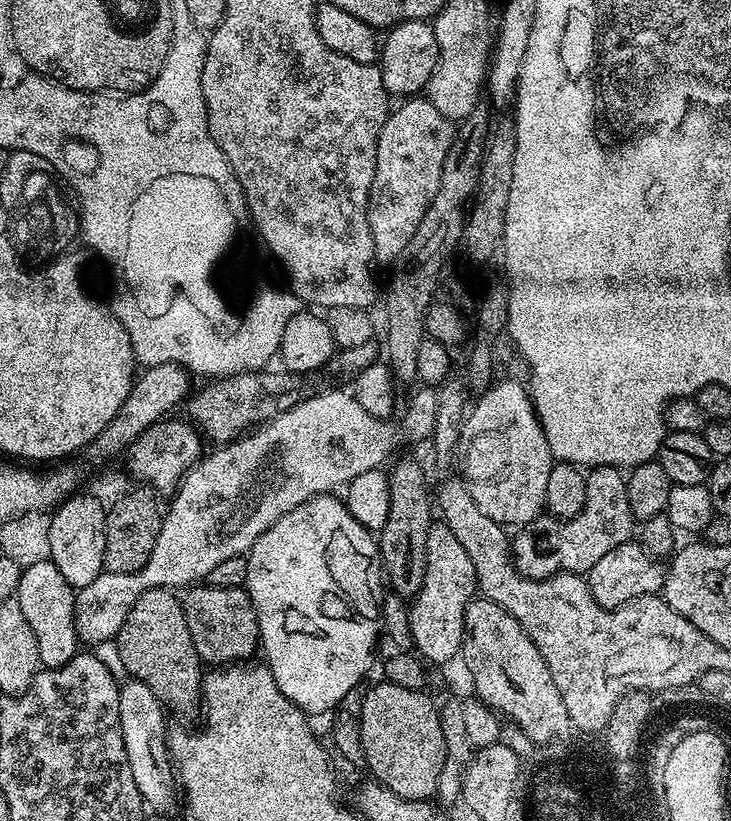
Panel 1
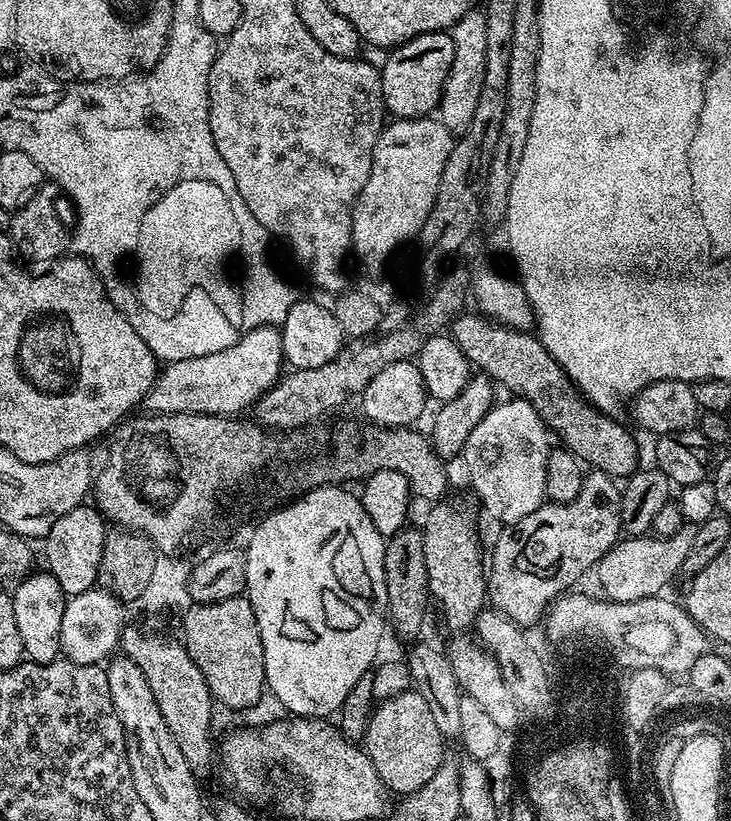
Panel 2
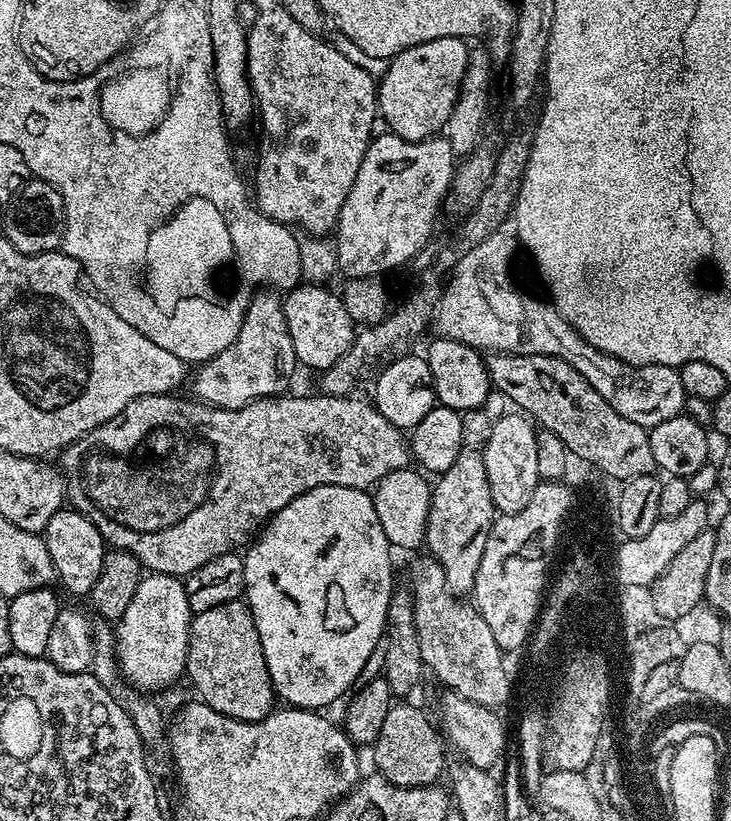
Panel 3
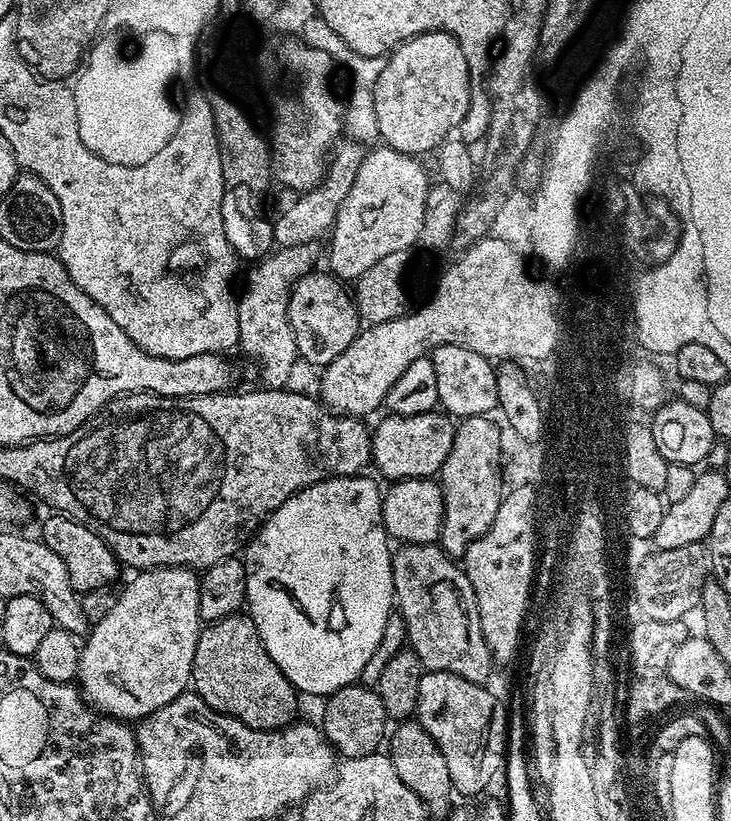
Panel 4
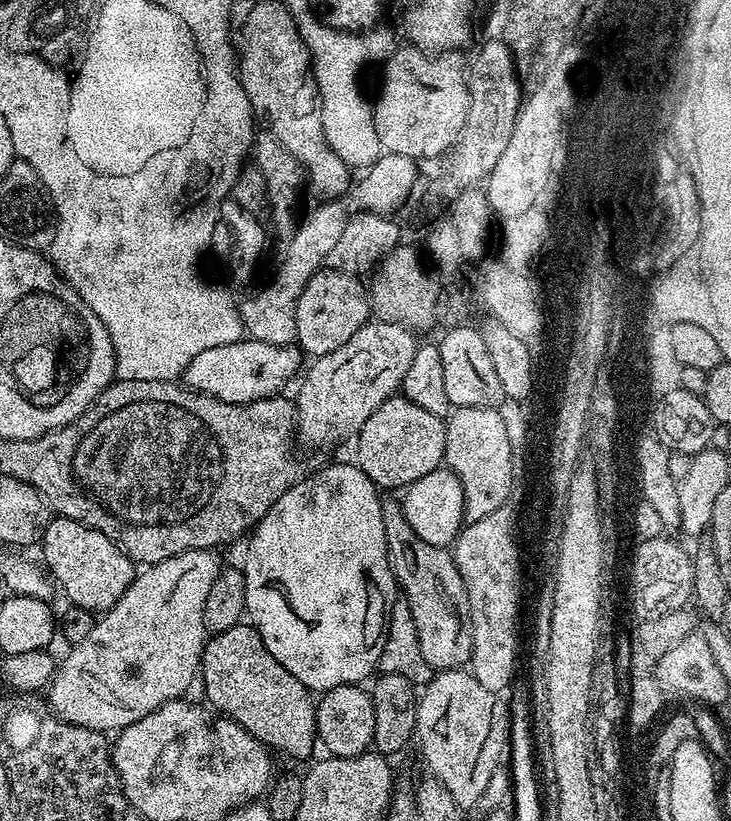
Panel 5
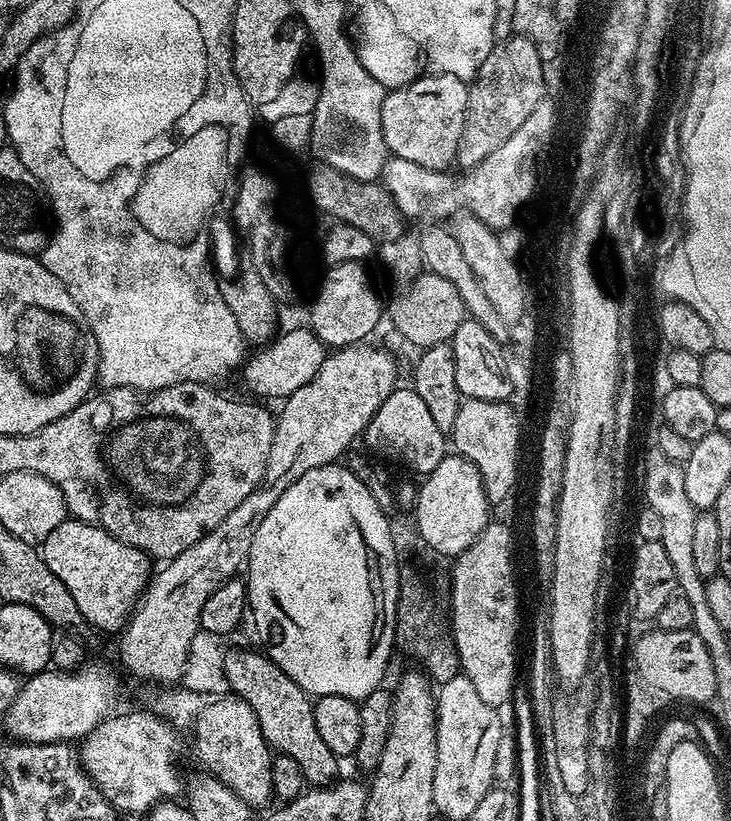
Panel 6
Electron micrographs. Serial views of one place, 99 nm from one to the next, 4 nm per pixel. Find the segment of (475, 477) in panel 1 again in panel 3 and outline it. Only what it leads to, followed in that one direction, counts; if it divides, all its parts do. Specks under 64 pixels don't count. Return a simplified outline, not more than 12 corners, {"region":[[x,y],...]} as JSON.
{"region":[[513,413],[481,451],[503,515],[528,505],[540,483],[535,425]]}

